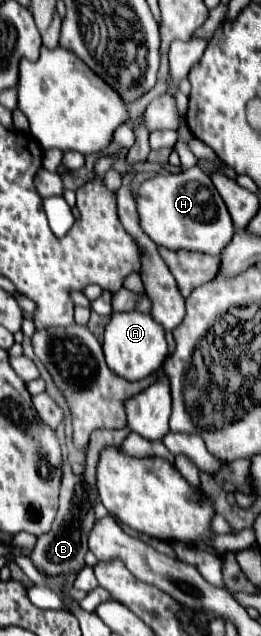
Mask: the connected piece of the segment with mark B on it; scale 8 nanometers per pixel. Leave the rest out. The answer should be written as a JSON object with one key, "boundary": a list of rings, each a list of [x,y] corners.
{"boundary":[[[128,427],[124,429],[98,429],[90,435],[90,453],[88,453],[88,465],[86,473],[76,475],[68,463],[64,463],[64,477],[62,477],[62,487],[60,487],[60,507],[56,521],[50,529],[50,533],[44,533],[38,539],[38,545],[30,551],[30,561],[44,569],[48,575],[58,575],[64,571],[76,571],[84,567],[84,555],[88,551],[86,537],[90,529],[94,527],[94,503],[98,499],[98,487],[96,487],[96,465],[100,457],[100,449],[106,445],[120,445],[124,437],[130,433]]]}

